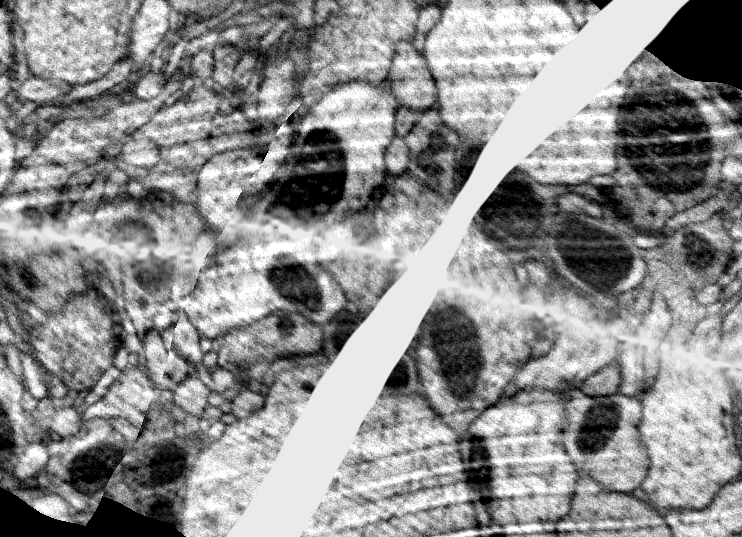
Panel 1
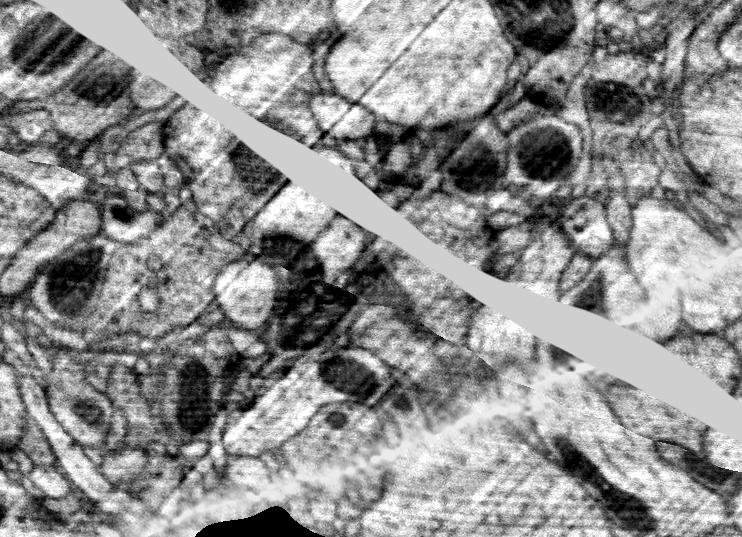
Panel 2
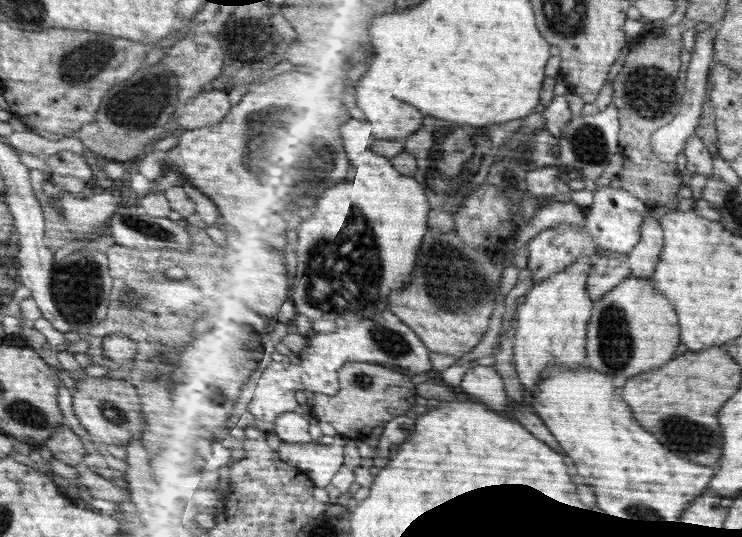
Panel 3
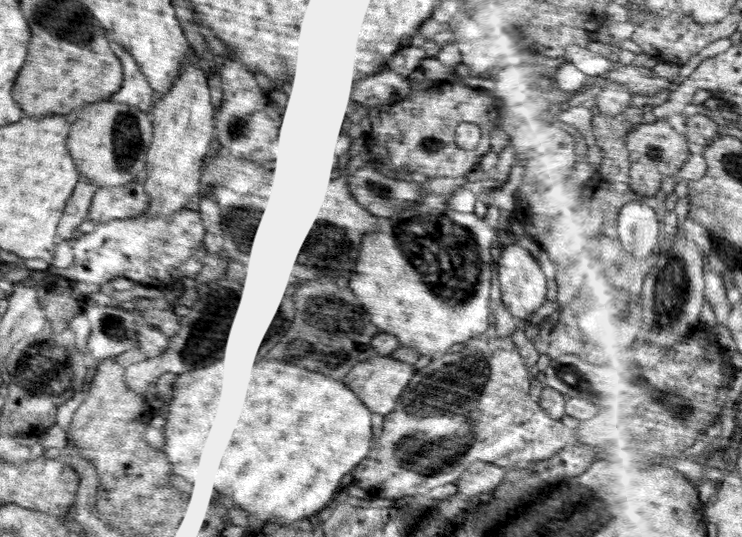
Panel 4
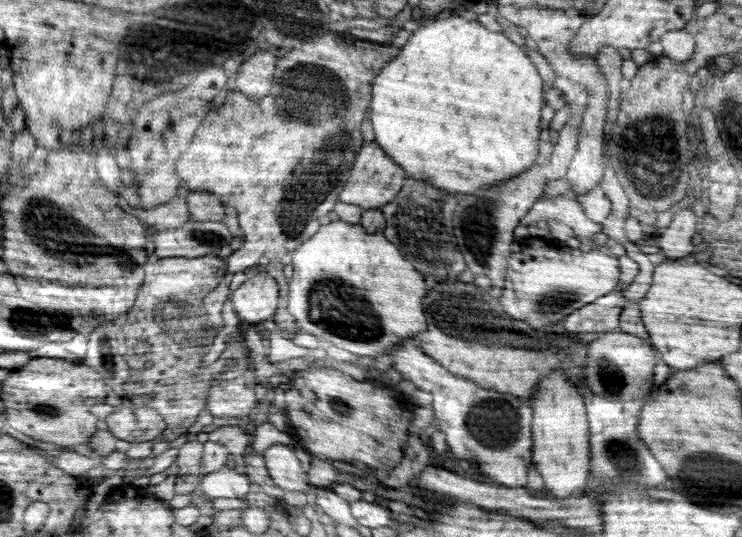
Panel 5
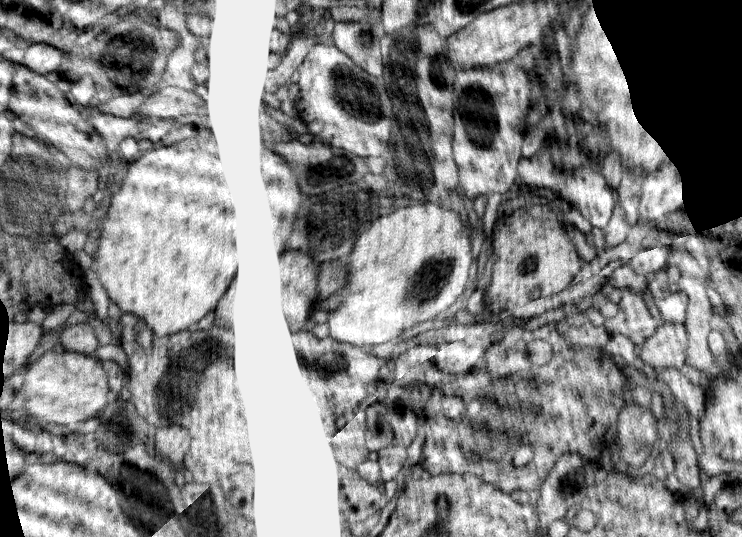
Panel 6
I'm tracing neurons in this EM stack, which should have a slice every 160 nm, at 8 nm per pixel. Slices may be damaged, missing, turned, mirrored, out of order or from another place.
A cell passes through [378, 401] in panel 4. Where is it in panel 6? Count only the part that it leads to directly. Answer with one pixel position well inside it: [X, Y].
[289, 291]

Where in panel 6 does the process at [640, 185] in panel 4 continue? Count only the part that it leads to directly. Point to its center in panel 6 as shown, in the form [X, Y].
[636, 431]

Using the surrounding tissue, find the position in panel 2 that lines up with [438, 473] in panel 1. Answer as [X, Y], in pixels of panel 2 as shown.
[515, 455]

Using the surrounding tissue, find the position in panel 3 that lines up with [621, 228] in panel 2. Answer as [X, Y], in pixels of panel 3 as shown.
[645, 225]

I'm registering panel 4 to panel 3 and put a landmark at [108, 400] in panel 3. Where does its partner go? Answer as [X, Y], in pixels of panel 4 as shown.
[664, 174]

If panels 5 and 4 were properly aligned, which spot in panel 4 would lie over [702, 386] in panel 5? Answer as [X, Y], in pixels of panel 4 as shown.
[41, 90]

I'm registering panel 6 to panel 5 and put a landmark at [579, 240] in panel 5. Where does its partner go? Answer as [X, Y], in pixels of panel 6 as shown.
[283, 90]

